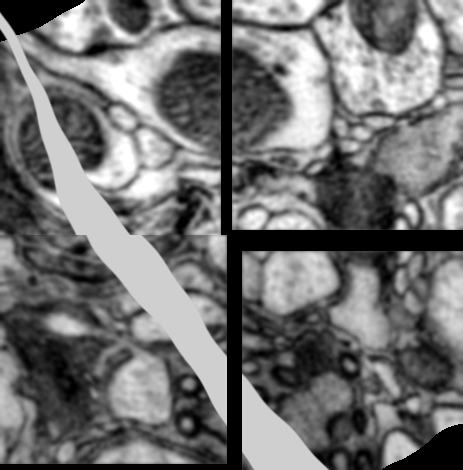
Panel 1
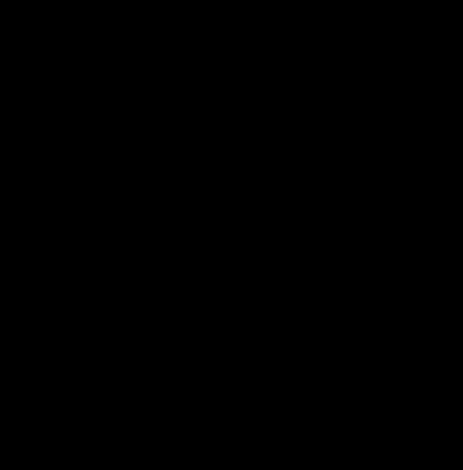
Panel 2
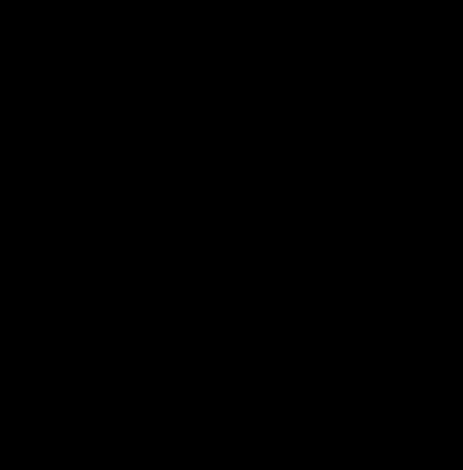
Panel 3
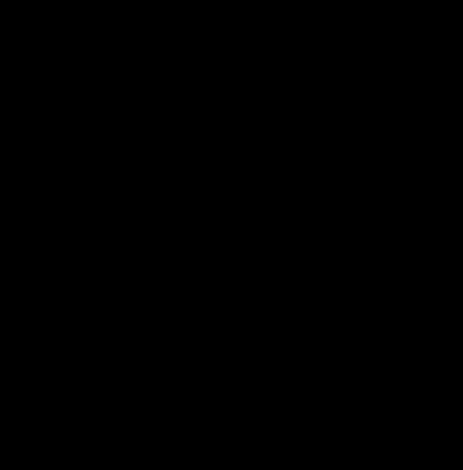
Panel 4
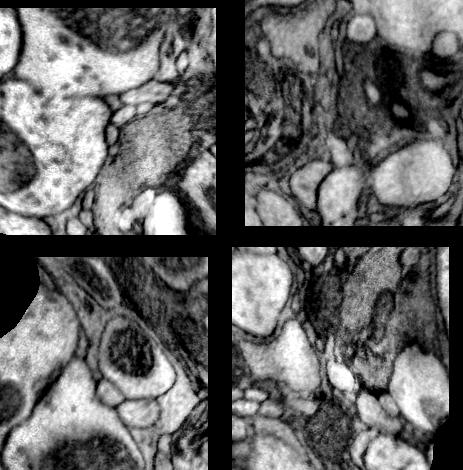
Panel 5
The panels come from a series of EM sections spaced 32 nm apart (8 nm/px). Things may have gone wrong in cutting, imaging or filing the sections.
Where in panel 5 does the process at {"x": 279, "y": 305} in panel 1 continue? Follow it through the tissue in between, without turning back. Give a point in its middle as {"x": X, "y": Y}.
{"x": 254, "y": 291}

